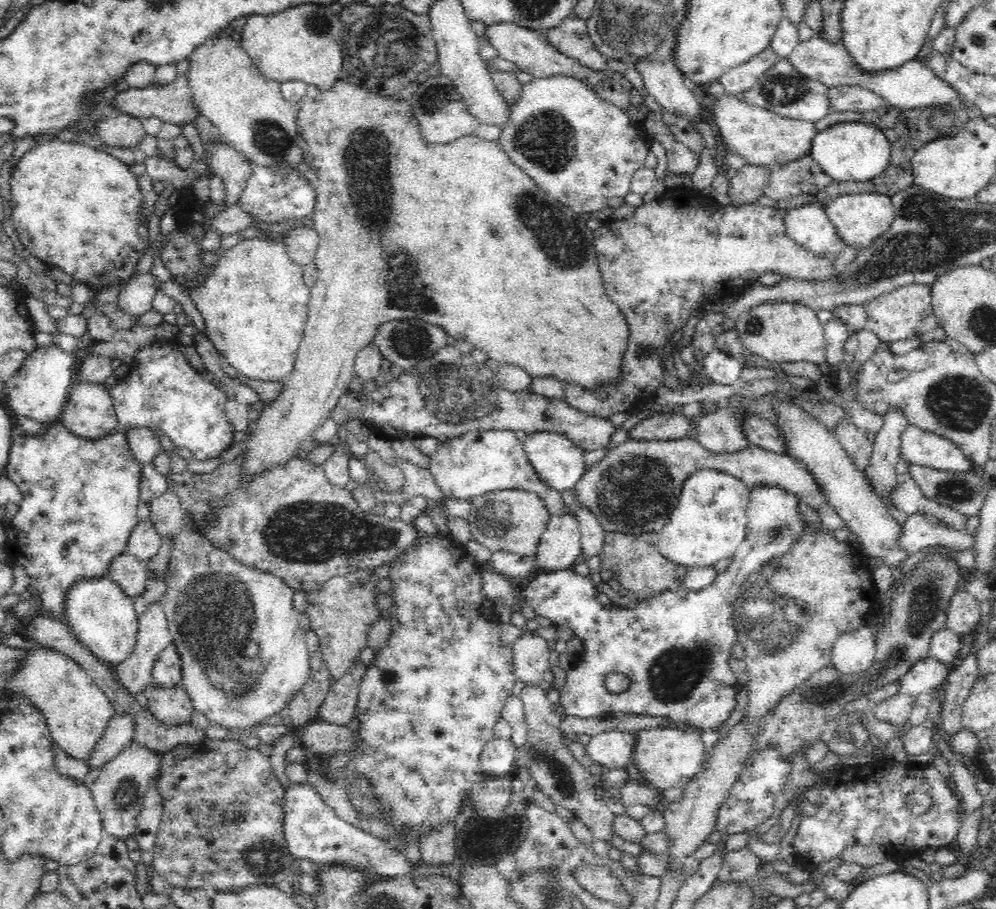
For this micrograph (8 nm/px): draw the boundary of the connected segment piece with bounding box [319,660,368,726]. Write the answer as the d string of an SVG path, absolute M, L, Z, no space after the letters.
M360 660L340 683L333 683L319 712L321 722L344 726L360 716L361 684L367 672L368 666Z

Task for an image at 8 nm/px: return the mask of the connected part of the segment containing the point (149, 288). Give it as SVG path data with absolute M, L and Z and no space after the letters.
M149 271L136 275L118 292L116 303L119 308L133 318L140 318L148 310L153 310L152 302L158 292L158 279Z

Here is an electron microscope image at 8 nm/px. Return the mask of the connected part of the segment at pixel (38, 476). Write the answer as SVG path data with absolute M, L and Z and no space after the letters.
M61 421L49 427L48 434L44 436L30 436L21 432L14 437L14 448L10 453L9 466L6 469L4 477L14 483L22 493L23 502L21 503L19 512L14 516L12 522L8 522L7 541L5 542L5 552L10 558L10 562L22 566L26 570L26 574L30 576L30 586L36 588L36 598L38 599L38 607L41 607L46 612L51 612L55 615L68 614L69 612L69 592L77 587L78 583L85 580L111 578L110 569L112 568L113 560L120 555L124 555L129 547L129 540L133 534L133 530L140 524L138 522L138 505L141 492L141 468L142 463L135 459L135 456L130 452L124 432L108 436L106 440L102 440L98 444L84 443L83 440L75 439L71 436L66 428L63 427Z

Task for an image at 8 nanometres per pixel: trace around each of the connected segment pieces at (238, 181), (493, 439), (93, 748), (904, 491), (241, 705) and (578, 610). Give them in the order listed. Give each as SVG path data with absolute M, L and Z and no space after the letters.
M230 147L213 148L211 173L225 183L224 204L241 206L248 179L251 177L252 165L246 162L244 155Z
M471 431L463 436L440 442L429 457L428 470L432 473L438 488L450 500L472 502L477 496L485 495L487 492L522 489L537 492L554 516L562 518L573 514L572 509L566 506L562 492L548 486L538 476L524 451L523 442L516 438L514 431Z
M47 649L32 650L25 669L11 680L4 688L4 693L12 689L24 689L28 692L33 703L45 712L51 735L60 750L89 764L97 754L97 748L101 746L105 730L109 727L109 720L113 719L117 708L105 689L78 663L53 649Z
M907 476L902 480L893 497L896 499L894 500L896 509L906 513L906 515L928 512L935 515L937 519L949 522L954 529L964 530L965 528L968 518L925 498L912 476Z
M168 490L162 498L150 504L150 517L154 528L162 535L168 536L172 540L172 550L170 550L170 560L165 574L162 576L162 602L166 611L169 629L173 636L173 641L167 648L164 648L162 654L158 657L153 670L154 685L176 685L181 683L193 697L193 703L198 712L204 713L211 724L226 728L228 732L238 734L238 742L244 742L250 735L256 735L262 726L268 725L266 722L281 716L281 712L289 707L293 700L297 698L297 694L309 682L311 671L311 656L307 648L305 632L300 628L298 611L294 610L292 601L293 592L286 583L282 582L278 577L262 573L258 569L248 568L246 565L238 562L233 556L222 549L216 548L198 529L190 528L184 522L185 513L181 508L179 500L176 499L174 493Z
M758 487L749 491L750 508L749 508L749 523L747 528L746 540L739 546L738 552L733 557L733 563L723 572L718 573L716 580L706 588L702 590L692 590L683 586L682 588L674 589L674 592L663 592L661 595L649 598L648 600L639 601L637 607L633 609L625 609L624 607L615 606L612 610L602 607L598 602L597 586L590 579L590 576L584 576L579 572L576 572L573 568L561 571L550 572L538 572L535 574L528 586L526 586L520 593L521 603L525 603L534 609L536 614L544 616L551 620L553 625L566 624L574 632L575 636L583 641L585 654L582 661L566 671L564 685L559 691L559 702L557 708L563 716L571 716L576 718L594 718L602 714L610 712L628 712L632 714L638 714L640 716L658 717L660 719L668 720L672 723L678 724L680 727L688 727L698 729L700 731L710 731L720 728L734 712L734 708L738 706L736 703L736 676L734 672L729 668L728 659L732 658L730 650L733 645L736 644L736 631L734 631L734 625L732 625L732 617L730 617L730 602L734 600L734 594L738 589L738 586L742 584L742 580L746 578L747 574L754 572L756 568L764 560L776 554L786 552L790 548L790 544L794 542L794 538L798 536L798 532L802 529L802 520L798 510L799 499L793 492L786 489L780 489L776 487Z

